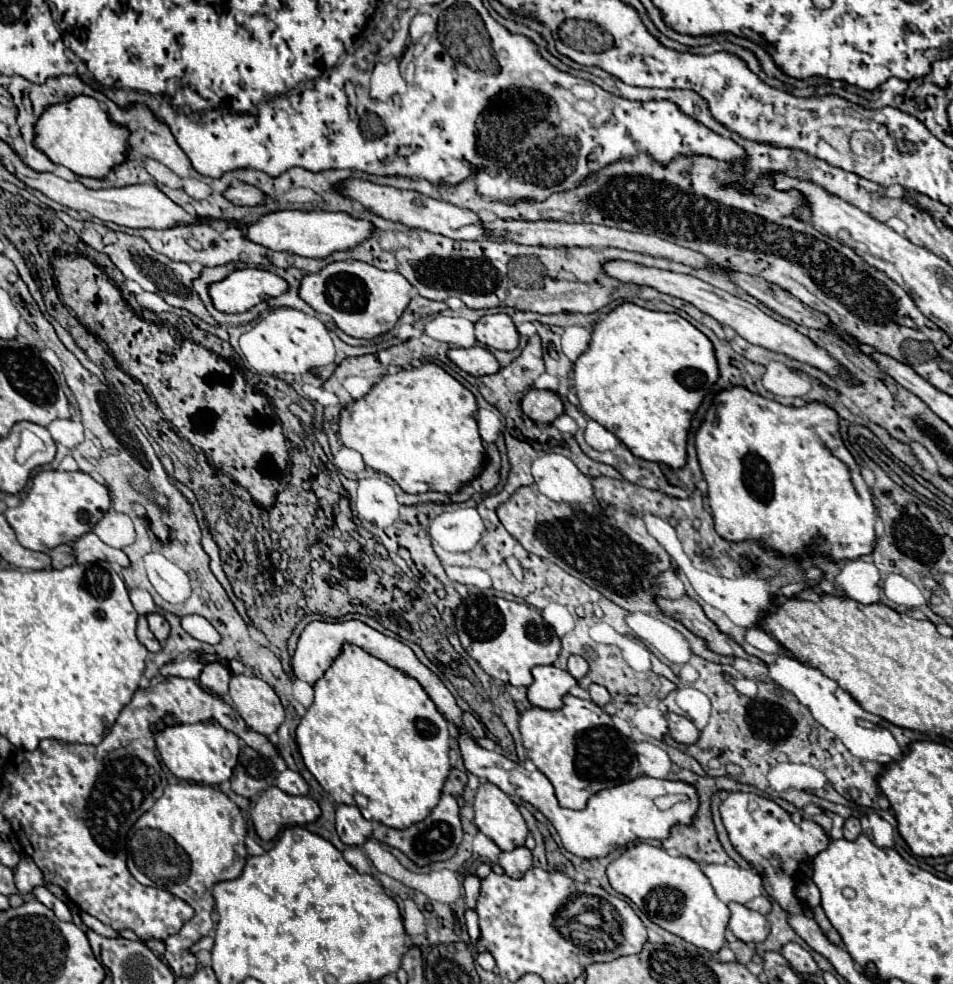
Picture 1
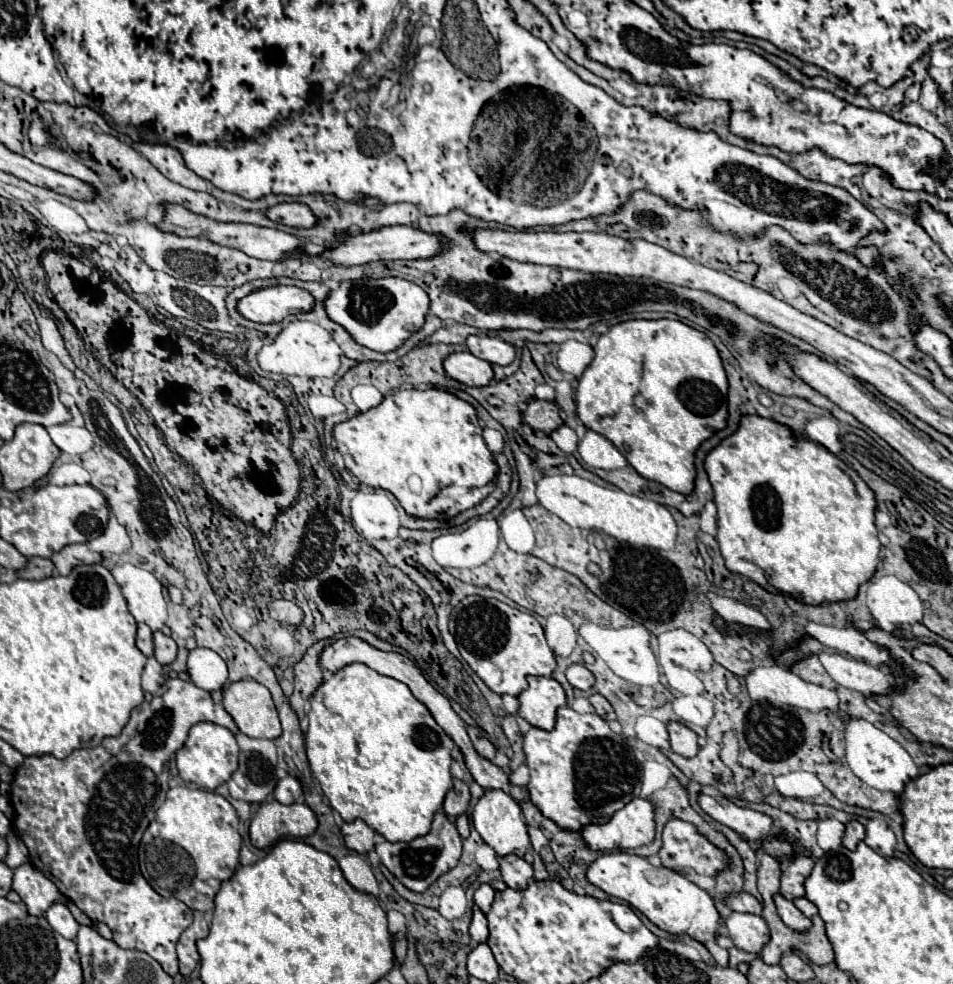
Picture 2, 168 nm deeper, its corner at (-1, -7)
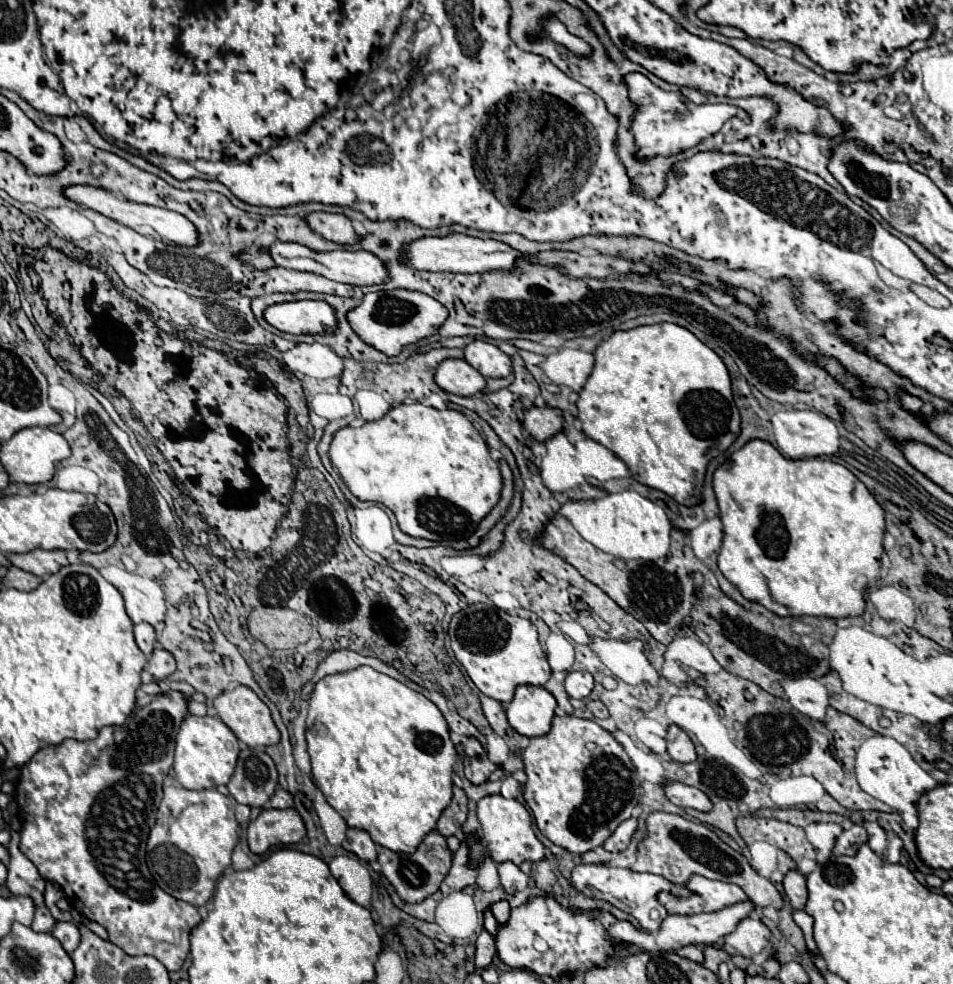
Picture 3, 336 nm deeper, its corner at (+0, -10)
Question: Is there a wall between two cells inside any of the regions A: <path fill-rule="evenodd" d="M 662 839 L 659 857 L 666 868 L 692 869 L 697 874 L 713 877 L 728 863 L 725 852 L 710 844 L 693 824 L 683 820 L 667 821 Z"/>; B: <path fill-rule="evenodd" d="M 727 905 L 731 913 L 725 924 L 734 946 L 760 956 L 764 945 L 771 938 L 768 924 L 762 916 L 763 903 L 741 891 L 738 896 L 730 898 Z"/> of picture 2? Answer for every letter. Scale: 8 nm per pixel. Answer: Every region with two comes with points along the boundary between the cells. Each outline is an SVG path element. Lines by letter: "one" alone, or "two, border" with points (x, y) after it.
A: one
B: two, border (731, 911), (753, 913), (761, 916)

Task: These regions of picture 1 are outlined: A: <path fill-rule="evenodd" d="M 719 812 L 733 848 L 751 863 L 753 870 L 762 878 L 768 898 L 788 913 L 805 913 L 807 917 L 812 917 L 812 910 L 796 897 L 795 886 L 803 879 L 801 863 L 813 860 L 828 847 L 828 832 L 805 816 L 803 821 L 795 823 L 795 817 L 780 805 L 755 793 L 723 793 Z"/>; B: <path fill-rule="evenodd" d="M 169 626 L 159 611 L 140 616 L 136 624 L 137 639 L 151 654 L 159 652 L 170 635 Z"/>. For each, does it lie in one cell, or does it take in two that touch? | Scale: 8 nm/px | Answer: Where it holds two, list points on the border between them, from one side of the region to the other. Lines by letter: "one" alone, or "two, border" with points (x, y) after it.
A: one
B: two, border (146, 616), (149, 630), (162, 645)

